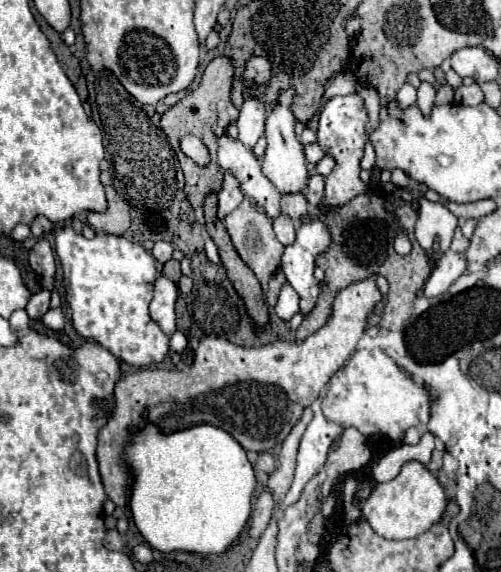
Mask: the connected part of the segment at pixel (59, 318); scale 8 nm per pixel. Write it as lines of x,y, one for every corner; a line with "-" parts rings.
49,309
43,315
41,321
45,323
45,327
49,327
53,331
61,331
63,329
63,313
61,313
61,309

